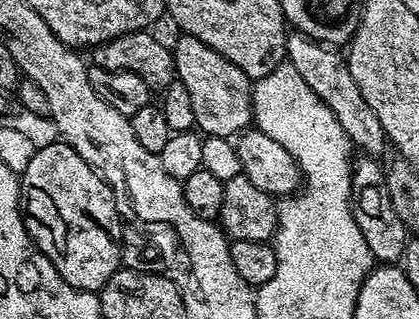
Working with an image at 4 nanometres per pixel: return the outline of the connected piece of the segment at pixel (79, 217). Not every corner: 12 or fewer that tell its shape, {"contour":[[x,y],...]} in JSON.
{"contour":[[68,142],[19,175],[34,247],[75,290],[122,265],[113,189]]}

